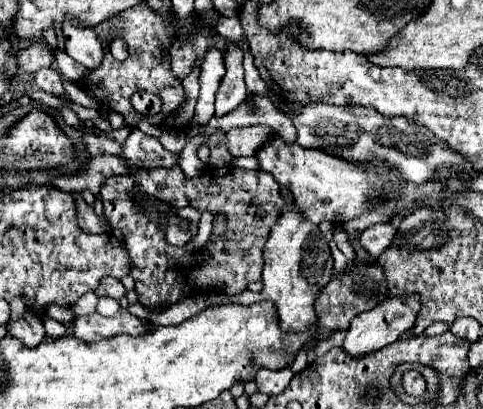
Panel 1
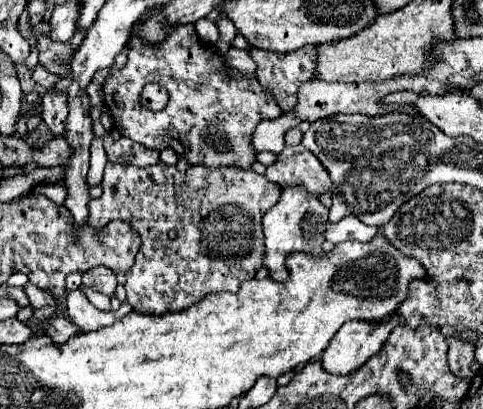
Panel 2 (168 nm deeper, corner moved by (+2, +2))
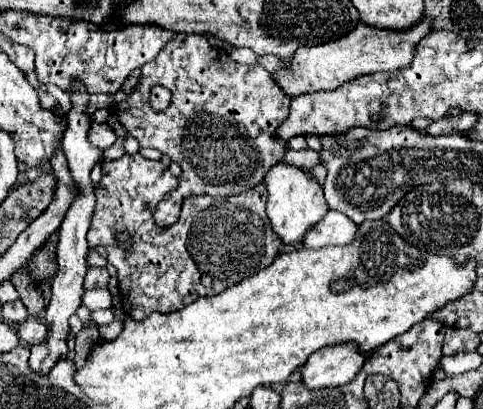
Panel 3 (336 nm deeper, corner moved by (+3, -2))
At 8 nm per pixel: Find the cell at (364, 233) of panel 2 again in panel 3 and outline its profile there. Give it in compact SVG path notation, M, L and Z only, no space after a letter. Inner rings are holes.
M328 211L302 239L304 247L320 249L328 245L348 245L356 237L356 225L344 217L344 213Z

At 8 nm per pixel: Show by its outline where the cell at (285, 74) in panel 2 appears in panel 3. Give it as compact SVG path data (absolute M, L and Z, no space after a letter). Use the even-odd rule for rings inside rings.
M258 57L258 65L262 65L268 73L274 73L278 69L284 69L288 63L280 61L278 57Z

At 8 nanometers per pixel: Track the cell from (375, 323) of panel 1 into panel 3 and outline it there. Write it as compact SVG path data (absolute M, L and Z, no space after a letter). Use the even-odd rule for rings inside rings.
M332 345L328 349L320 349L304 363L300 381L312 391L346 385L356 377L364 359L366 357L356 353L356 345Z

